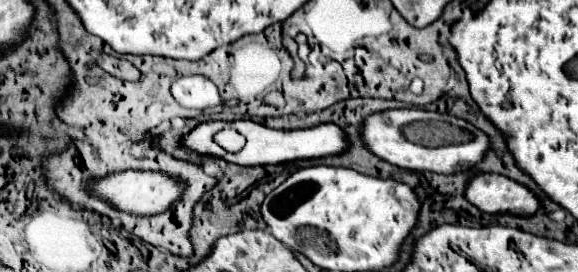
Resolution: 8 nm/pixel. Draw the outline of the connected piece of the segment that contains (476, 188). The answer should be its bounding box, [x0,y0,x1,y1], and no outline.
[465,174,541,216]

